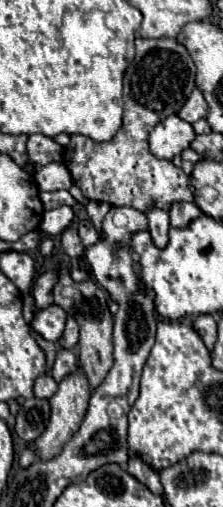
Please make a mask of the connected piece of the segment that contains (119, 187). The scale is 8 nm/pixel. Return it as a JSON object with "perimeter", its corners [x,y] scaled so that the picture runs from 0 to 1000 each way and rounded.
{"perimeter":[[[614,75],[605,91],[605,118],[578,126],[552,154],[561,225],[543,256],[489,280],[426,280],[390,268],[327,264],[309,288],[291,288],[283,320],[390,394],[444,394],[498,406],[587,406],[632,418],[659,418],[677,406],[758,414],[776,398],[865,398],[848,351],[767,316],[686,308],[659,272],[695,245],[794,225],[839,201],[839,189],[874,174],[874,126],[839,95],[776,75]]]}

